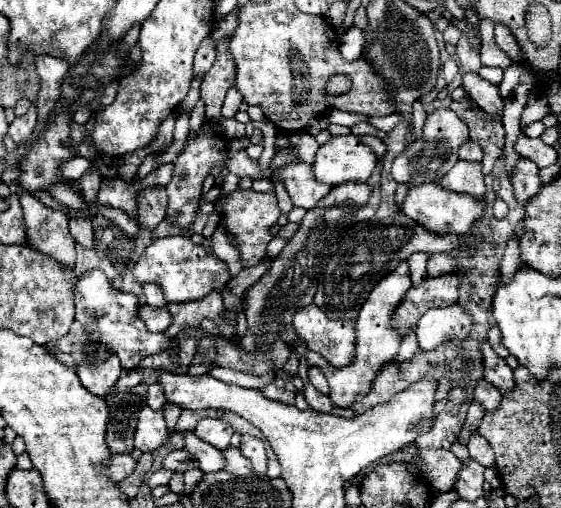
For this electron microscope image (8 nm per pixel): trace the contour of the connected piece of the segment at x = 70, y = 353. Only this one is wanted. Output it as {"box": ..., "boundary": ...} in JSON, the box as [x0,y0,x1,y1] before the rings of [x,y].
{"box":[47,271,173,369],"boundary":[[[87,271],[87,273],[83,273],[79,277],[79,281],[75,285],[75,309],[77,309],[77,315],[75,315],[75,321],[71,325],[71,331],[65,337],[61,337],[59,341],[51,341],[47,345],[47,349],[51,351],[51,355],[57,361],[61,361],[67,367],[77,367],[81,363],[97,365],[97,363],[105,361],[107,357],[117,355],[125,369],[135,369],[135,367],[139,367],[141,359],[145,359],[149,355],[155,355],[155,353],[161,353],[167,347],[171,347],[171,343],[173,343],[173,337],[169,337],[167,333],[151,333],[145,327],[145,323],[139,319],[139,307],[141,305],[139,305],[137,295],[123,293],[123,291],[115,289],[113,283],[101,271]]]}

